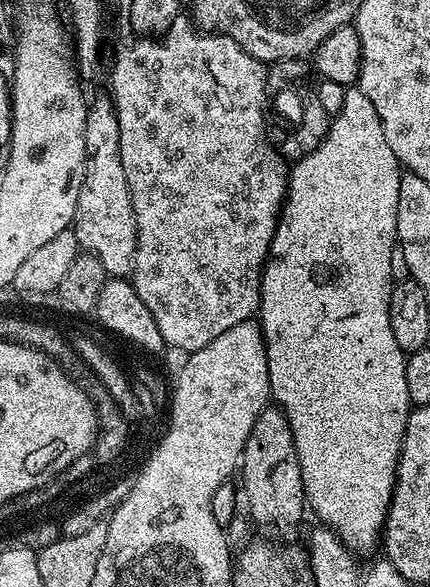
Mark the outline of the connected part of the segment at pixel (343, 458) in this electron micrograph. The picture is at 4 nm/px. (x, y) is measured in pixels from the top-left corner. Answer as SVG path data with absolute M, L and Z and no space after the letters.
M358 85L346 88L344 105L333 115L331 128L317 145L317 149L300 154L300 159L293 163L287 181L287 198L283 210L279 213L279 224L273 233L271 248L267 261L263 265L263 274L259 281L259 310L257 322L263 329L263 341L267 346L269 361L269 385L271 399L277 404L287 419L289 429L293 433L293 445L297 449L297 457L301 465L303 493L308 508L315 510L320 524L330 527L343 543L355 553L367 551L380 542L383 534L383 522L387 519L387 510L395 492L395 474L399 468L399 454L405 437L407 422L413 410L409 397L409 389L405 386L405 353L393 338L393 325L389 325L389 301L393 280L391 277L391 258L397 245L395 230L397 229L397 197L401 164L398 157L389 149L389 141L385 141L385 129L381 129L381 117L377 117L377 109L373 109L373 101L365 97Z

